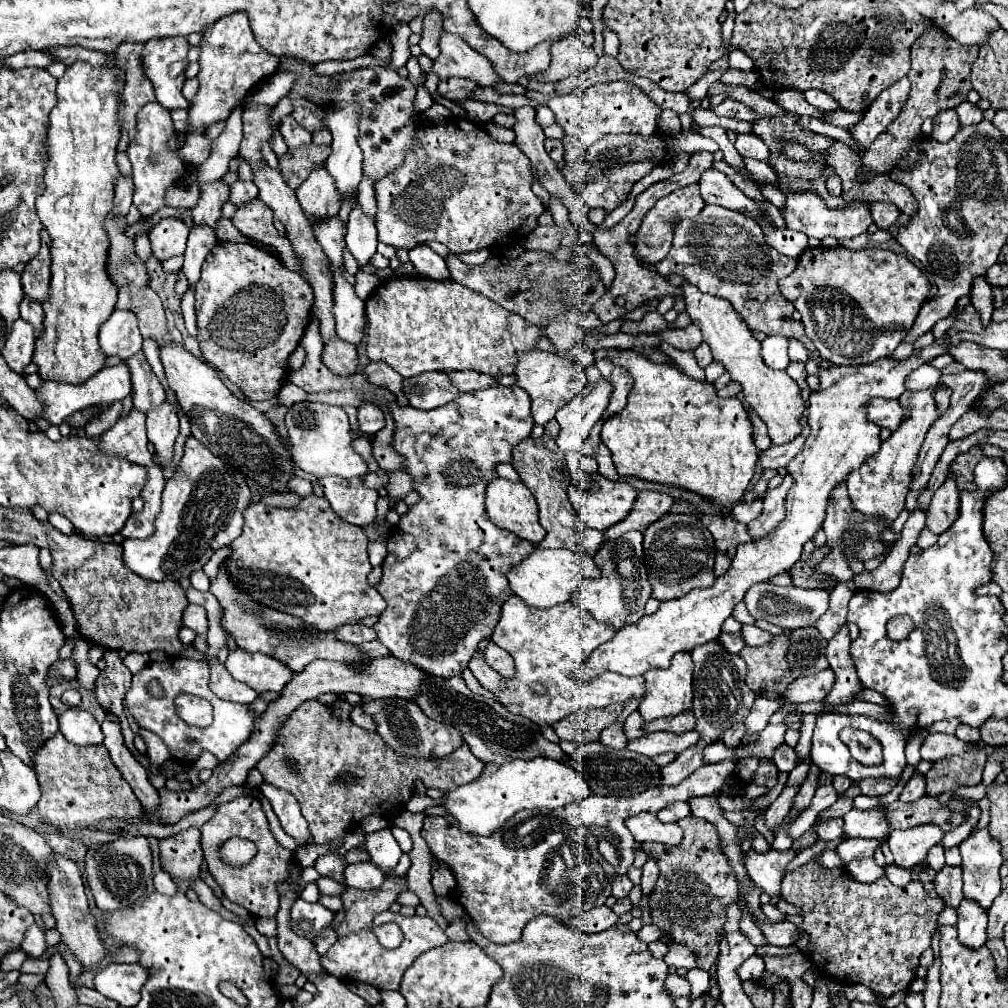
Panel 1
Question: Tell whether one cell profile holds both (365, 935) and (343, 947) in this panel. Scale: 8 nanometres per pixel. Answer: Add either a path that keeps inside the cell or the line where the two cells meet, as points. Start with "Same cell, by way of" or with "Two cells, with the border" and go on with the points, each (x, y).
Same cell, by way of (355, 950)

